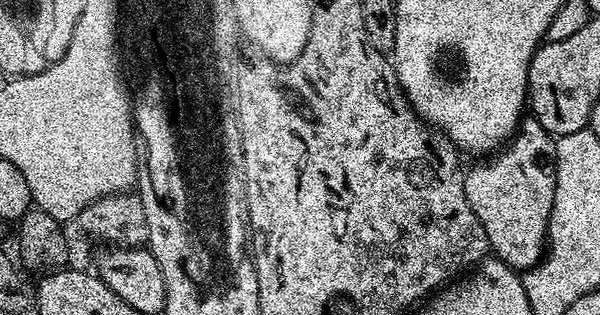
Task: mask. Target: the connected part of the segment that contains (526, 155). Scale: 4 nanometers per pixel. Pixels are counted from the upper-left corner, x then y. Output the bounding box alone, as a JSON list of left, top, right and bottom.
[464,118,556,270]

